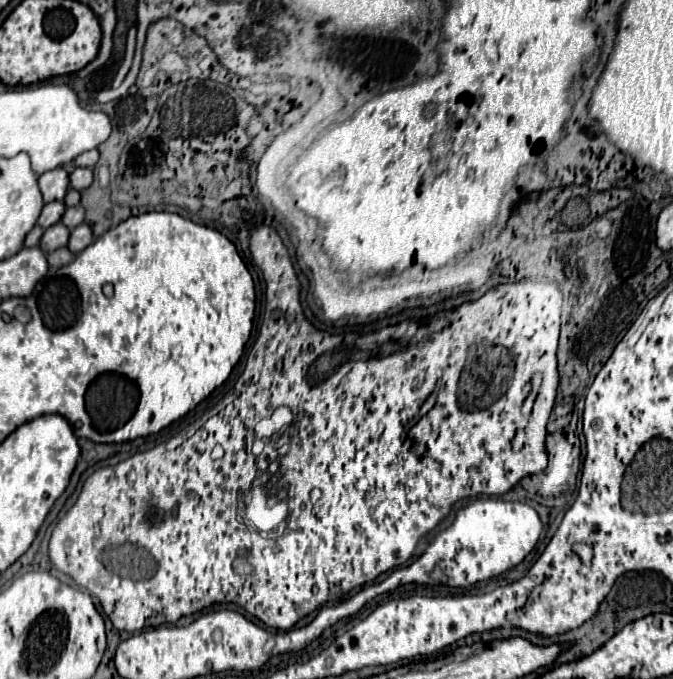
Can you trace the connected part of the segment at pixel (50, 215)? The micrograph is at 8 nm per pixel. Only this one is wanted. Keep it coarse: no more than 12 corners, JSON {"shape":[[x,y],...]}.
{"shape":[[51,201],[43,207],[37,223],[43,229],[59,223],[65,205]]}

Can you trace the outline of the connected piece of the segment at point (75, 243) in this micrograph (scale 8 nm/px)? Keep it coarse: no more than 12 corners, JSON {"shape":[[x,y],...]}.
{"shape":[[87,223],[71,231],[69,251],[81,253],[93,243],[93,233]]}

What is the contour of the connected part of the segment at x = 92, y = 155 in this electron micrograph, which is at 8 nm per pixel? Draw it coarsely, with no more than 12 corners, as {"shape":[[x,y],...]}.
{"shape":[[97,149],[77,155],[65,169],[93,167],[99,159]]}

